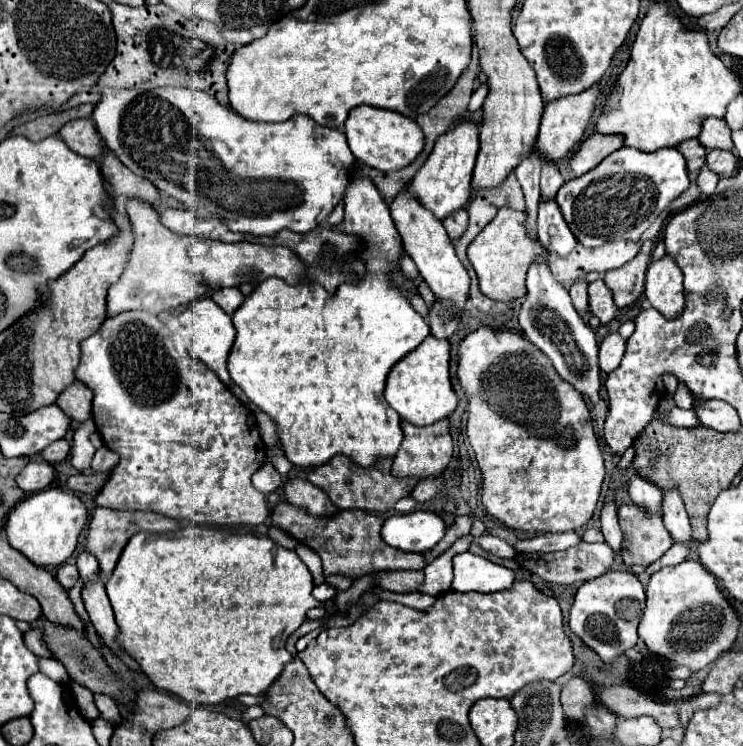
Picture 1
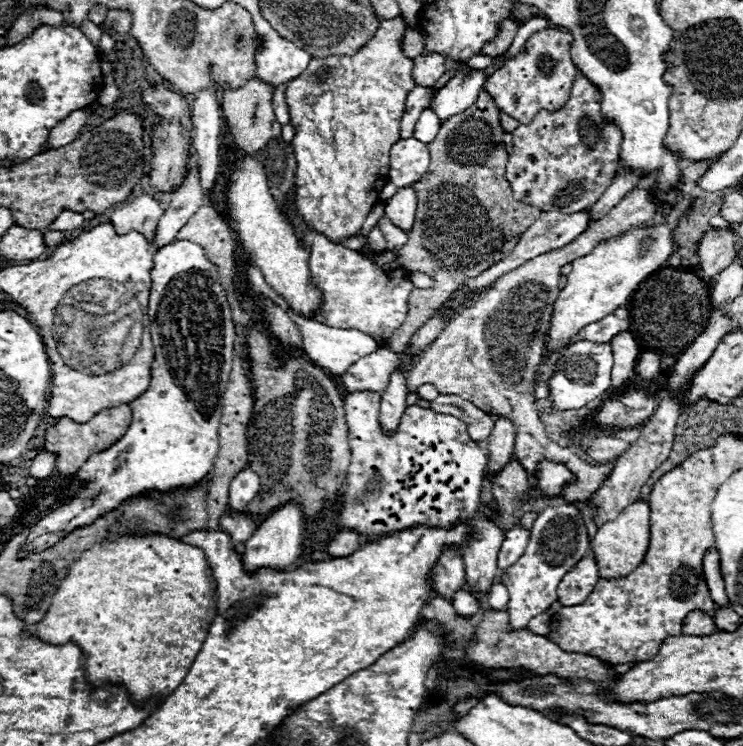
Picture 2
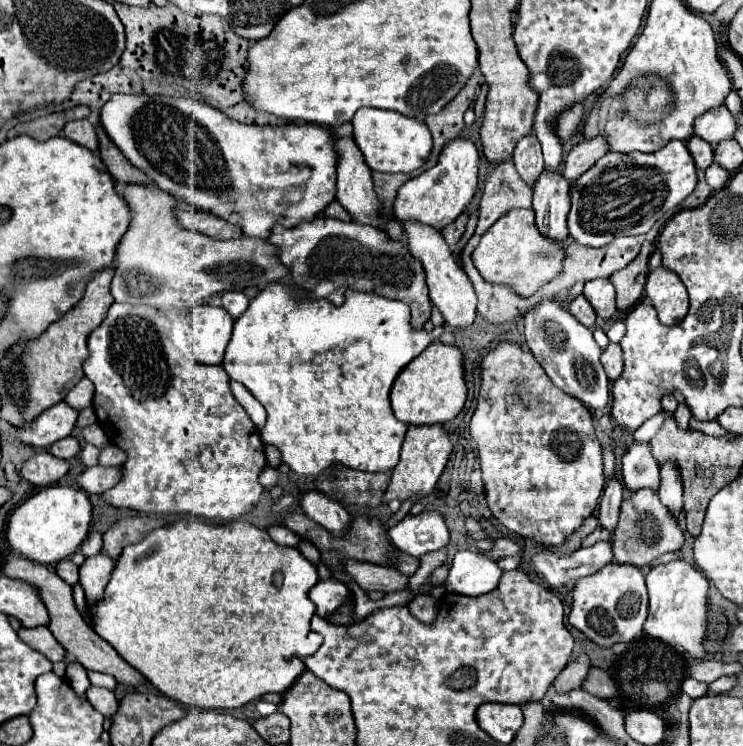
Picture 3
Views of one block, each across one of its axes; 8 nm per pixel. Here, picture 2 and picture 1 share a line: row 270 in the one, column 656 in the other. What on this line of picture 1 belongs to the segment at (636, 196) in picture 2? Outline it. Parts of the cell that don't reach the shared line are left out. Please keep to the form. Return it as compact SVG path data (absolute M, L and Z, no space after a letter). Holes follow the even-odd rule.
M624 504L618 508L618 518L626 536L626 552L620 552L620 556L628 568L634 564L648 566L656 562L674 544L662 522L662 512L648 512L636 504Z

